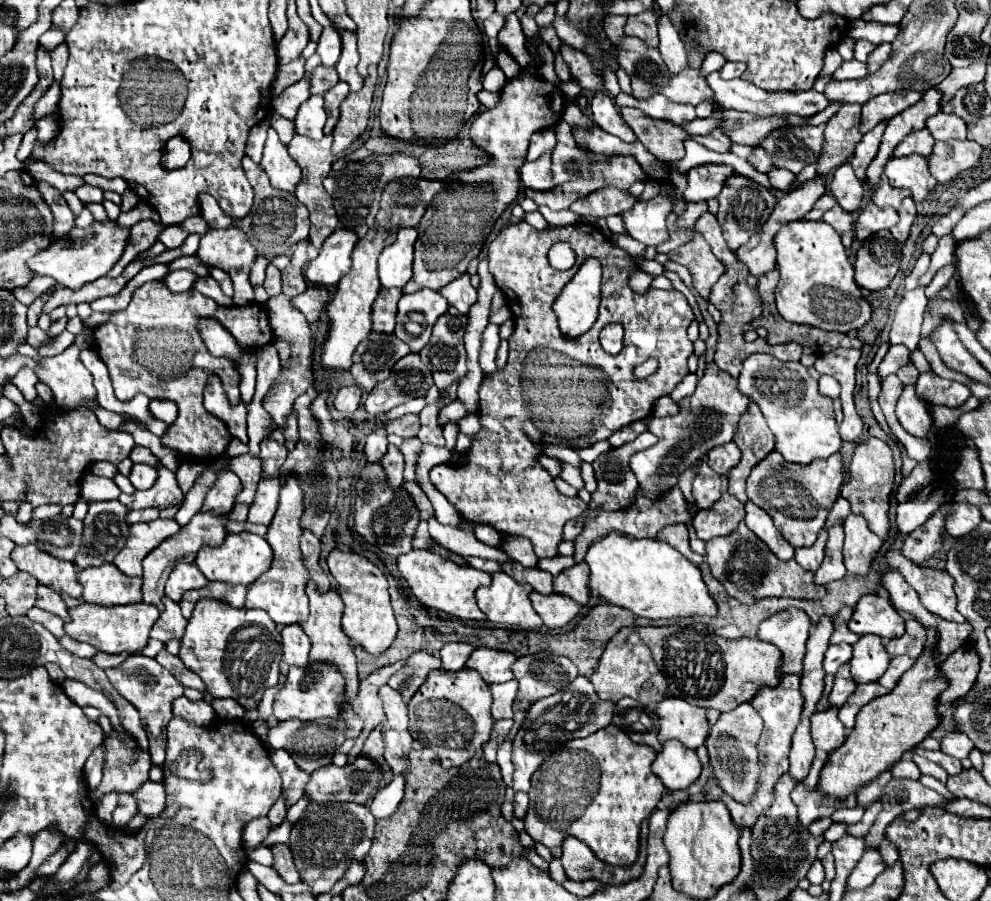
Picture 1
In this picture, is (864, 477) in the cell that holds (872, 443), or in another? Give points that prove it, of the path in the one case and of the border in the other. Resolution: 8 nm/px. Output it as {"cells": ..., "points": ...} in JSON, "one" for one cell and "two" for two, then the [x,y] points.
{"cells":"one","points":[[864,460]]}

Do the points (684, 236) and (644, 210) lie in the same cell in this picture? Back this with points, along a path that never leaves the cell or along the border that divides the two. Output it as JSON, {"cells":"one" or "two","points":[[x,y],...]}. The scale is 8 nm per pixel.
{"cells":"two","points":[[657,247],[670,239],[666,220],[672,211]]}

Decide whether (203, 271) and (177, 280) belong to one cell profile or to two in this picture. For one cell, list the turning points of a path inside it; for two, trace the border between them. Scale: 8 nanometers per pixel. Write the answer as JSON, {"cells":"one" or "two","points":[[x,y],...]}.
{"cells":"two","points":[[170,272],[186,269],[193,271],[193,273],[196,273],[200,278]]}

